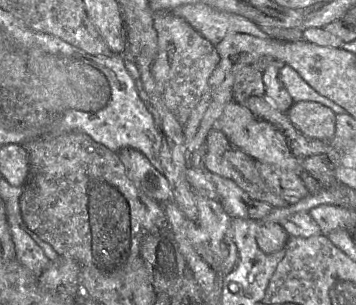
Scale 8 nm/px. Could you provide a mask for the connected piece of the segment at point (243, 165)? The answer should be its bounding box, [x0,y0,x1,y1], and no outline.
[205,128,289,208]

